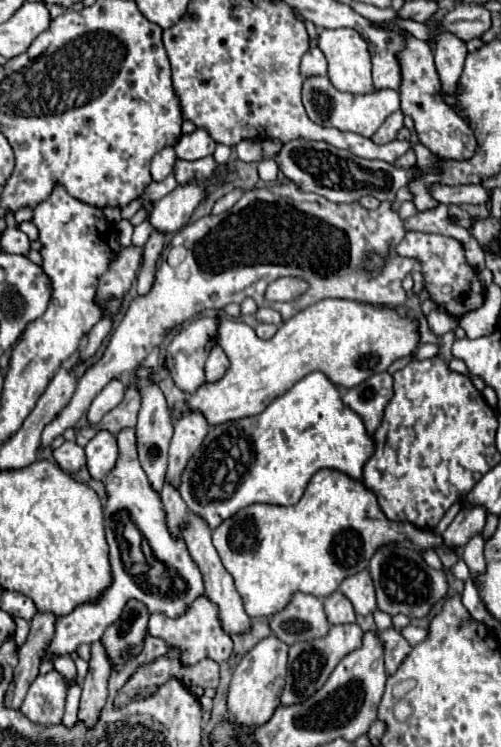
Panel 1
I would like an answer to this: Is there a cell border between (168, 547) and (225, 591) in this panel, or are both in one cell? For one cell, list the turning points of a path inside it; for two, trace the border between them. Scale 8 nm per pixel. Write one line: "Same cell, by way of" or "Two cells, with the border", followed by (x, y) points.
Two cells, with the border (181, 538), (188, 548), (192, 561), (194, 561), (198, 569), (200, 569), (200, 573), (202, 573), (205, 594)

